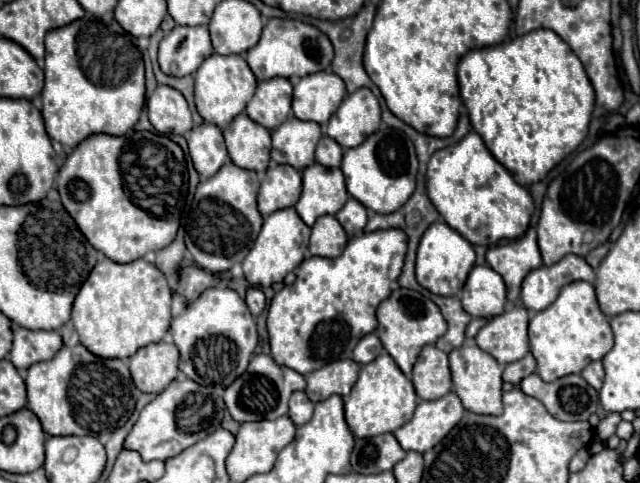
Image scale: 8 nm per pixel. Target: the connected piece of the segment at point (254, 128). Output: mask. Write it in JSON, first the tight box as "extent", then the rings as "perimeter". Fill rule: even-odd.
{"extent":[224,112,270,172],"perimeter":[[[242,112],[224,128],[224,140],[232,162],[240,168],[266,172],[270,162],[270,134]]]}

